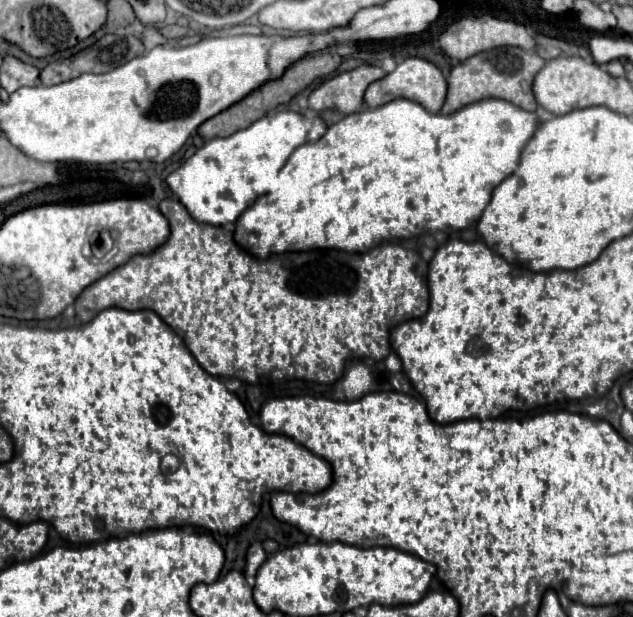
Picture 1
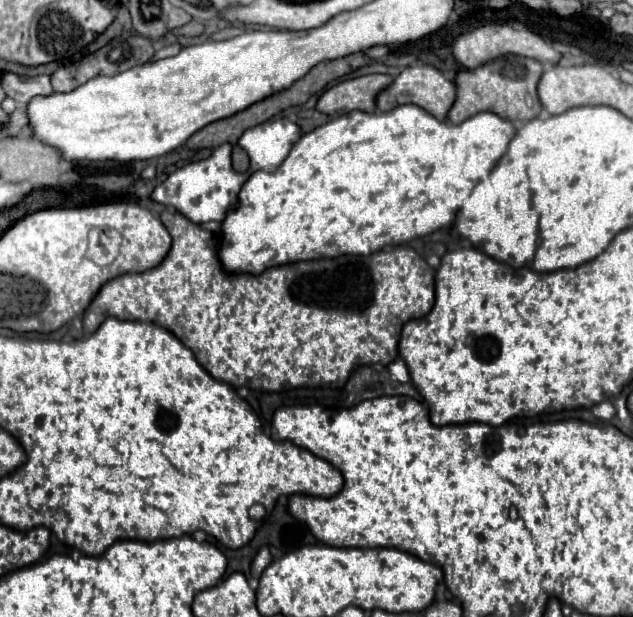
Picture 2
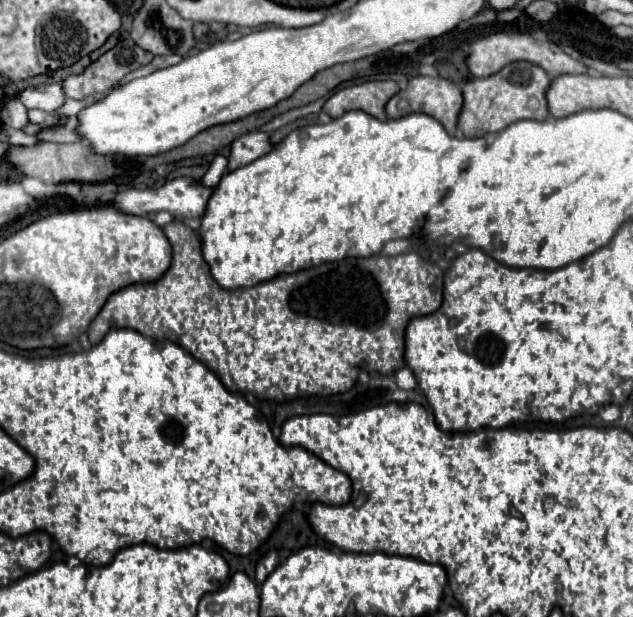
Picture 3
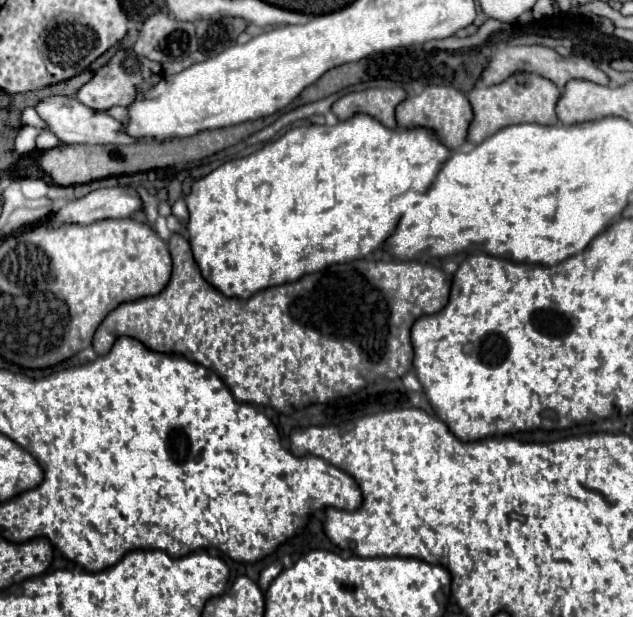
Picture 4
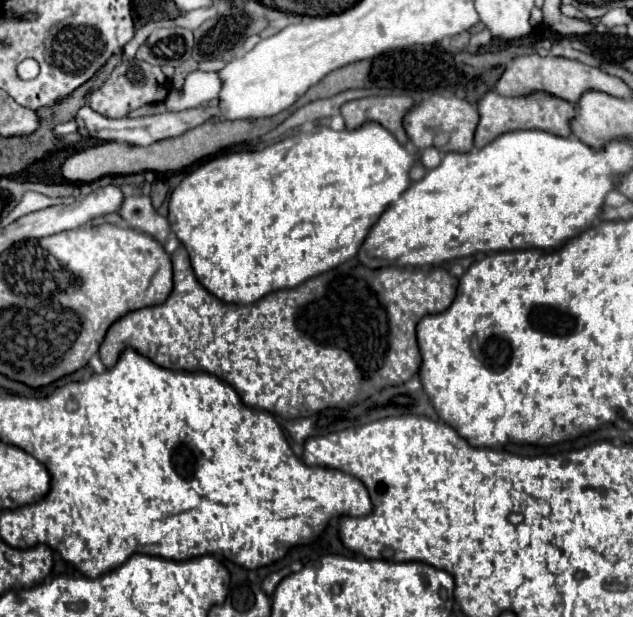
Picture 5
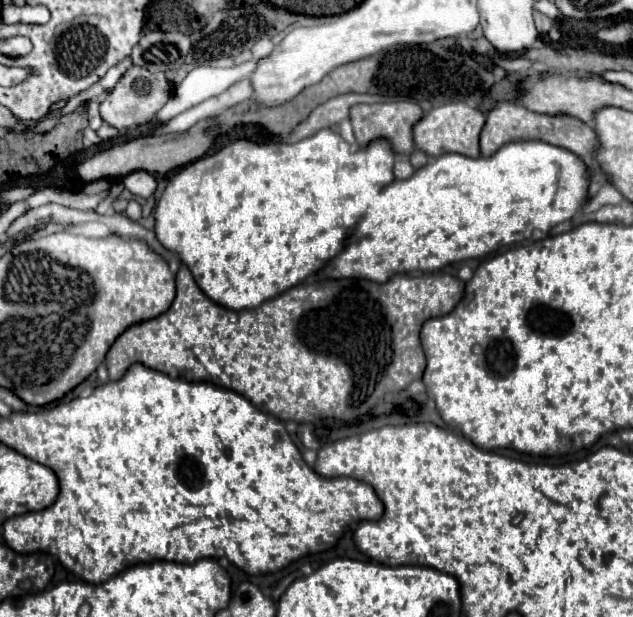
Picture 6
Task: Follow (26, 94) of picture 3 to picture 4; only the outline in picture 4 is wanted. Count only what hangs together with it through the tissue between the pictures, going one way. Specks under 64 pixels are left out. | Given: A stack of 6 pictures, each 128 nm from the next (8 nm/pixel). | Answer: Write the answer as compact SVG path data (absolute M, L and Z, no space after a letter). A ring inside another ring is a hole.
M54 96L36 106L40 118L48 124L48 130L52 130L62 142L66 144L136 144L140 140L132 140L132 136L124 136L120 132L120 122L104 112L96 112L84 104L80 104L76 98L66 96ZM24 126L16 138L16 152L20 154L26 154L26 152L32 152L36 148L36 136L40 134L42 130L38 128L32 128L32 126Z

